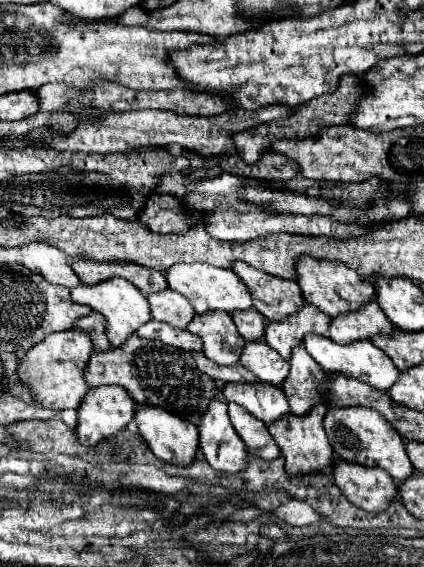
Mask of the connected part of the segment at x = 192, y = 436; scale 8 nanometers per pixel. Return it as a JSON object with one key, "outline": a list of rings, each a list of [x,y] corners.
{"outline":[[[144,406],[136,412],[134,420],[156,458],[172,466],[190,466],[194,462],[200,444],[200,434],[194,424],[166,410]]]}

